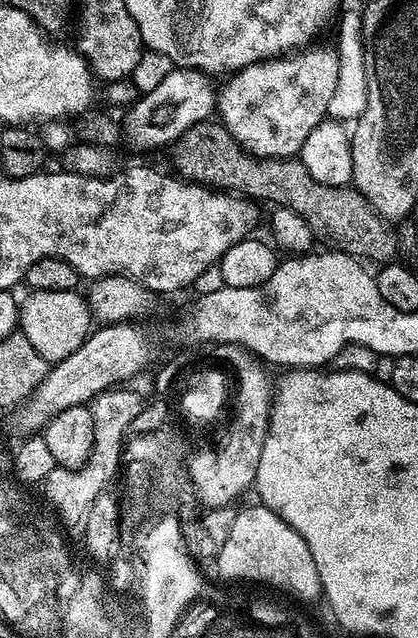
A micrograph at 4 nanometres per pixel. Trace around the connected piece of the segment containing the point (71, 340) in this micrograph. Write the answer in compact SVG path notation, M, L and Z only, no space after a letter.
M34 290L25 294L19 307L19 330L49 364L72 355L90 334L93 313L86 297L77 290Z

